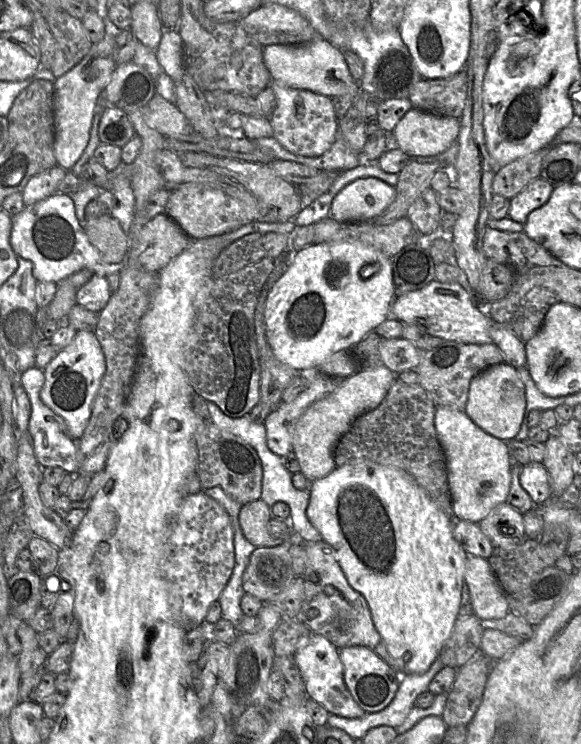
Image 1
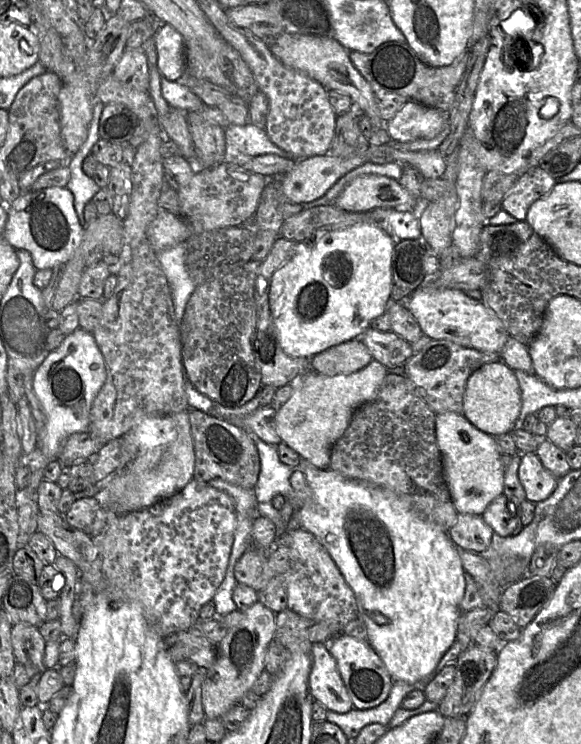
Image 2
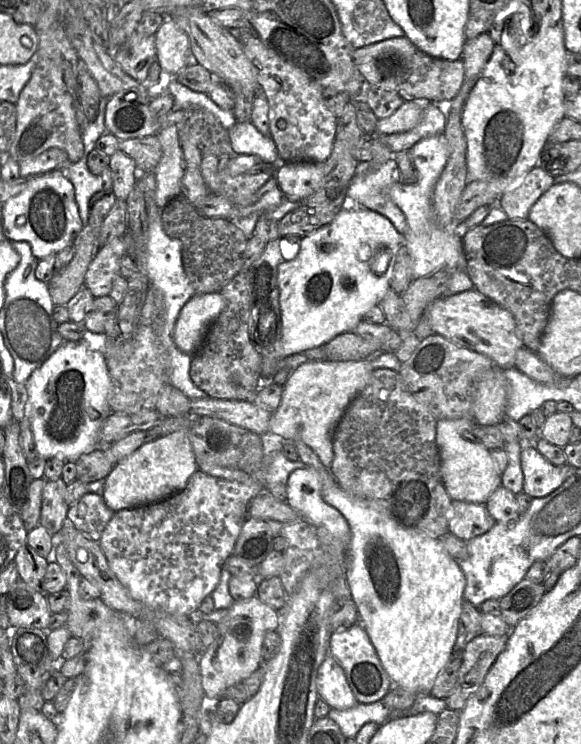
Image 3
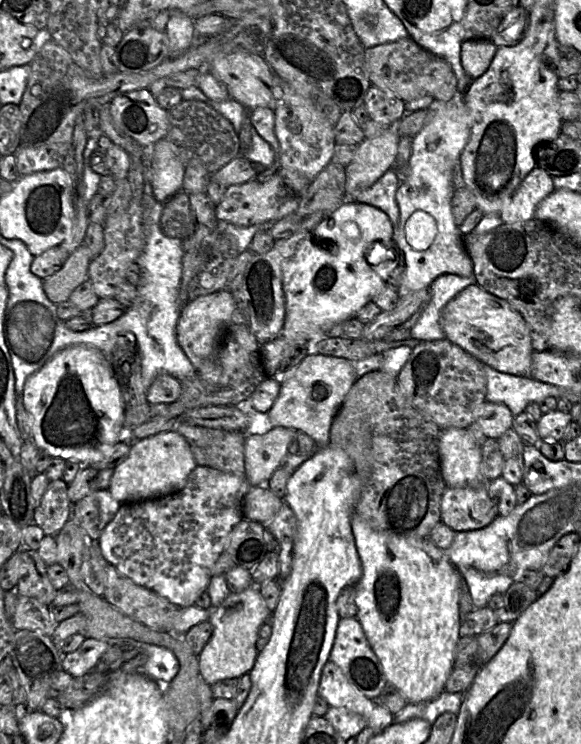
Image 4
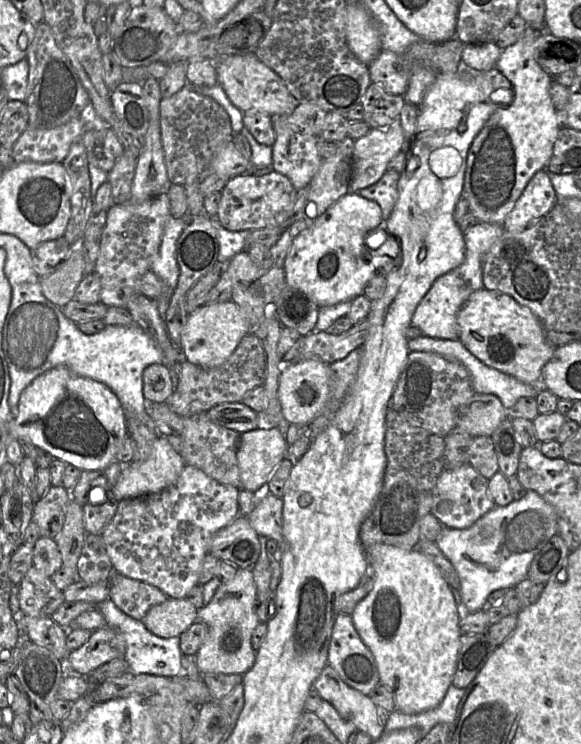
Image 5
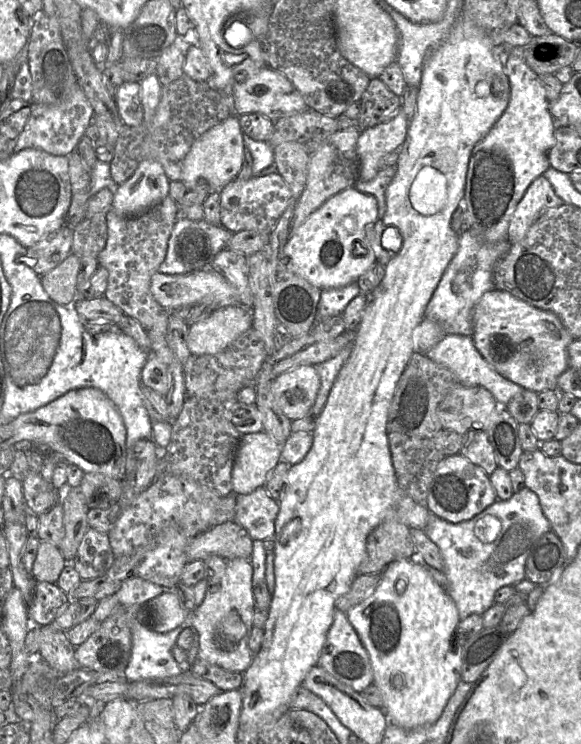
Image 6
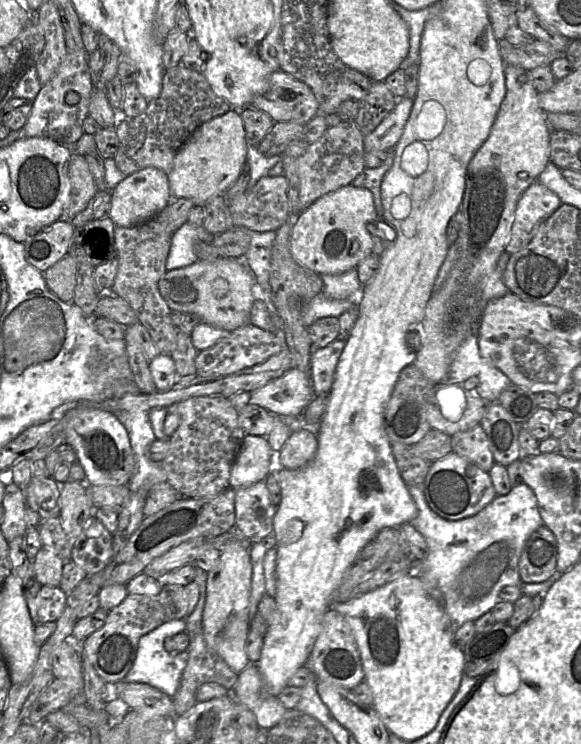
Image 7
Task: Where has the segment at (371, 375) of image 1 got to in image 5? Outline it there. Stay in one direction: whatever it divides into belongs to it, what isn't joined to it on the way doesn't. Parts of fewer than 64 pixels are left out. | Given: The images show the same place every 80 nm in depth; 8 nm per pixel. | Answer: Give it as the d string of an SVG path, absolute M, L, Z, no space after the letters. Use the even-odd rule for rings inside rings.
M305 359L283 367L279 379L278 396L287 424L309 424L321 412L329 396L330 364Z

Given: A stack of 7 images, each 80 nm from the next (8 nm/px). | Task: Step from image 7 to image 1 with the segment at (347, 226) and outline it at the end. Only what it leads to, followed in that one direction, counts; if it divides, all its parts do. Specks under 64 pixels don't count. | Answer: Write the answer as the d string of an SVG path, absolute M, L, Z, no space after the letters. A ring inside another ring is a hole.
M360 241L310 244L296 250L293 260L268 291L265 302L267 341L284 364L299 371L316 368L331 354L351 349L391 316L394 301L392 259Z

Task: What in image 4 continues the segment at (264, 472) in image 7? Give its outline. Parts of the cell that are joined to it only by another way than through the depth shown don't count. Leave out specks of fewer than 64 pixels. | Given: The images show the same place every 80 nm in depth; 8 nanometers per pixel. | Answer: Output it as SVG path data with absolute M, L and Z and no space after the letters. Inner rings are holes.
M274 427L265 433L247 433L244 442L245 477L258 487L267 483L273 472L283 464L290 439L295 430Z

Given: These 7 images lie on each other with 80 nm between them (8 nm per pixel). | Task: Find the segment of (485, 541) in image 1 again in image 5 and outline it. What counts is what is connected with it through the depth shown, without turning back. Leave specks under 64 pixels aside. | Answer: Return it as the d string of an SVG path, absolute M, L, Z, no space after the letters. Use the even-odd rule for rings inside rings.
M464 464L455 469L445 468L434 489L431 513L444 527L465 529L472 526L496 506L489 491L488 481L471 464Z

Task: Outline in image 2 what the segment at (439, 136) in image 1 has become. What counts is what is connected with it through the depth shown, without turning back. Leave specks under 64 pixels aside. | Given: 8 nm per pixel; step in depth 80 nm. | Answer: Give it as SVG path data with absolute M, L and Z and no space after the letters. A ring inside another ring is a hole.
M408 100L395 117L386 123L390 138L397 143L433 139L448 125L447 113Z

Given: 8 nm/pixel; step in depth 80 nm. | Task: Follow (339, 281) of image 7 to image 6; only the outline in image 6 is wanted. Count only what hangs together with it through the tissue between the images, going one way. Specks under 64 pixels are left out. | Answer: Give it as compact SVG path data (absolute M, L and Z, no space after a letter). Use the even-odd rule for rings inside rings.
M357 281L339 288L323 289L317 308L318 321L342 315L350 301L360 293Z

